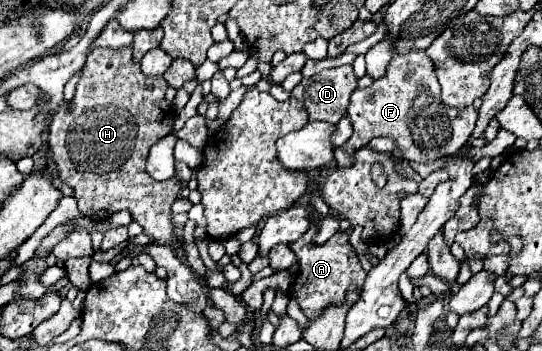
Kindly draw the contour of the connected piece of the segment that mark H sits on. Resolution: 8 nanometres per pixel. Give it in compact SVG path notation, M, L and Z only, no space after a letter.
M94 48L88 54L88 60L82 68L80 82L76 86L76 94L68 106L58 108L48 128L48 144L50 156L56 164L56 172L62 182L66 182L78 200L78 210L82 214L96 212L118 212L128 210L132 218L144 228L144 234L154 240L154 244L168 246L184 254L182 242L174 236L172 212L170 206L178 198L180 180L172 176L170 180L158 182L146 172L146 158L152 144L172 132L174 128L174 108L166 102L166 80L164 78L148 78L142 74L138 62L132 60L132 48L126 50L110 50L110 48Z

